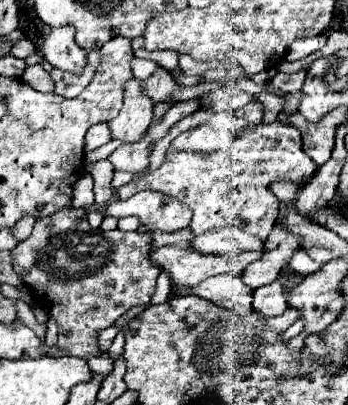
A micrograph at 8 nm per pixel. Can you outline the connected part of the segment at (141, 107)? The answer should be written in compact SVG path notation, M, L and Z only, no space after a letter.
M133 79L125 85L123 107L107 125L111 135L123 143L137 143L147 133L153 119L154 103L141 93L141 81Z

